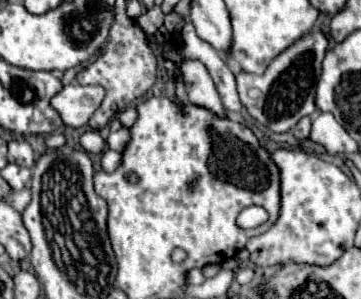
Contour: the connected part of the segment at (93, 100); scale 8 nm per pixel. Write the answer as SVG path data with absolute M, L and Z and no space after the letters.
M65 86L53 100L51 106L59 112L65 126L79 128L85 126L91 114L103 102L105 90L101 86Z

